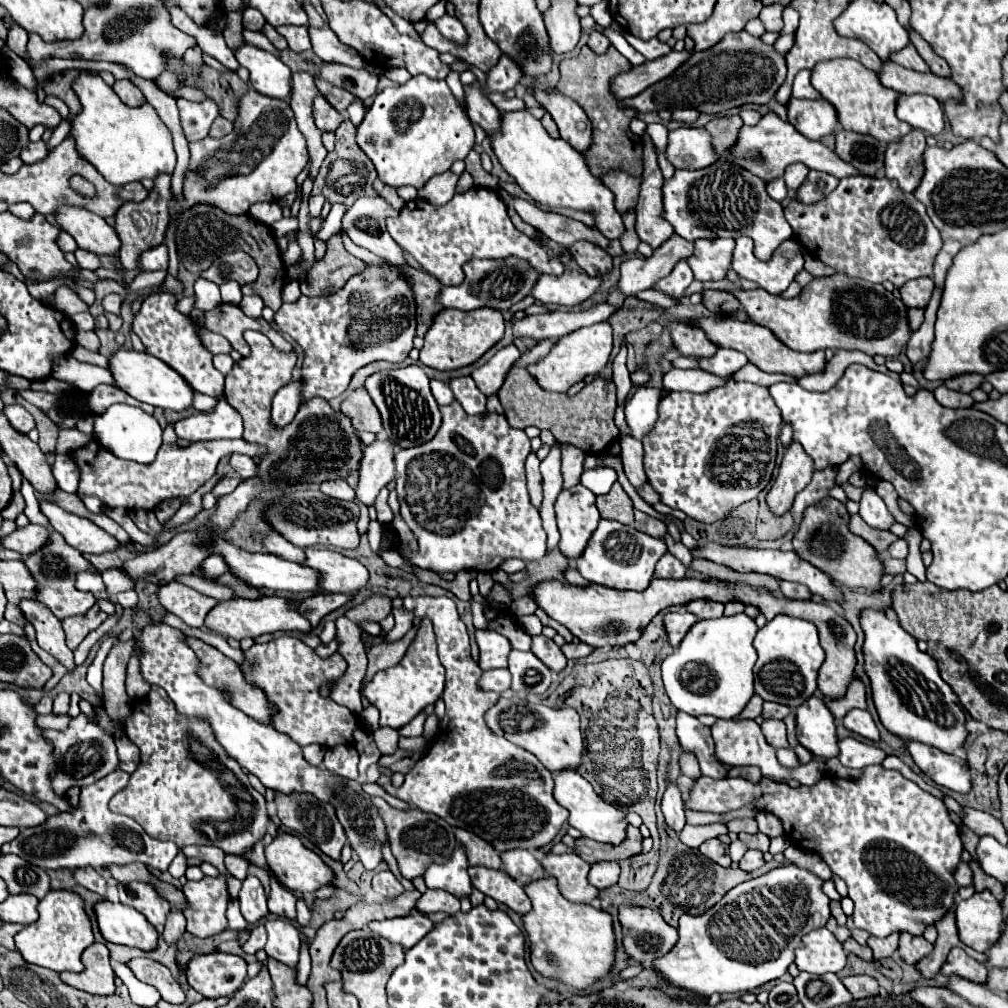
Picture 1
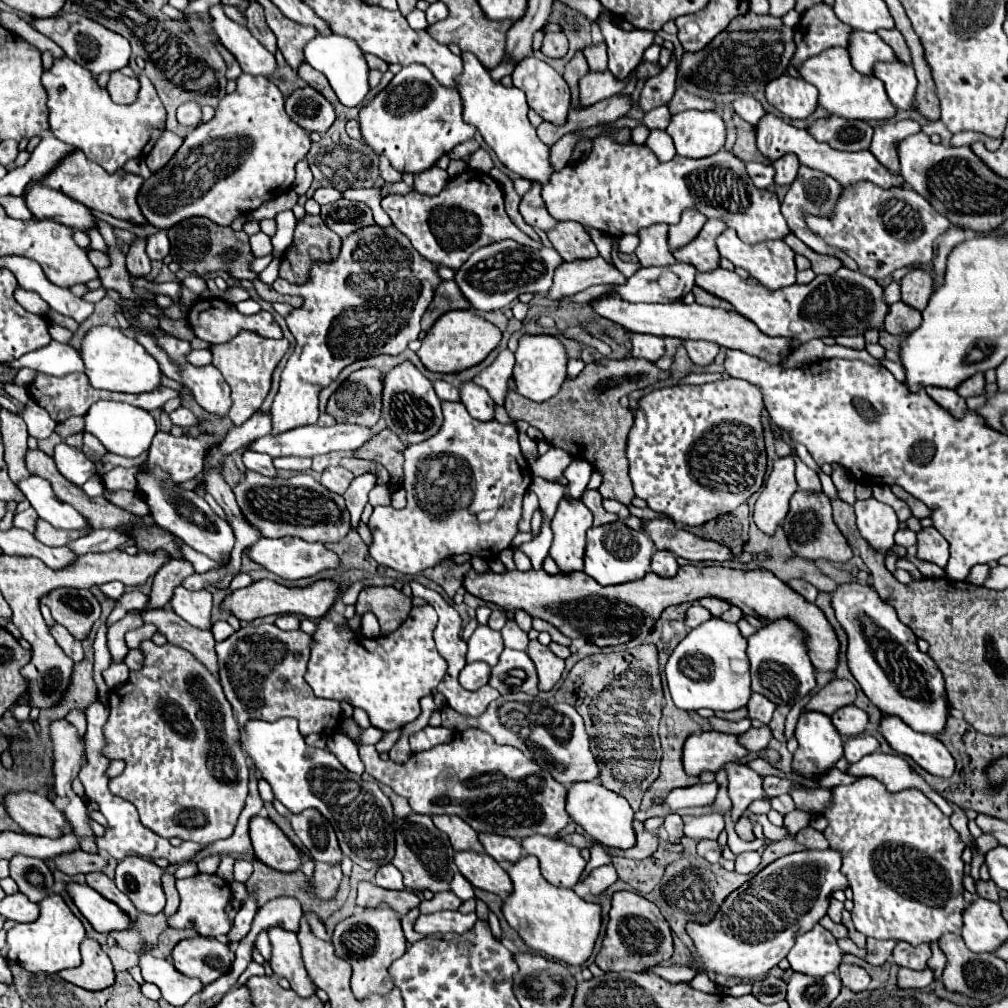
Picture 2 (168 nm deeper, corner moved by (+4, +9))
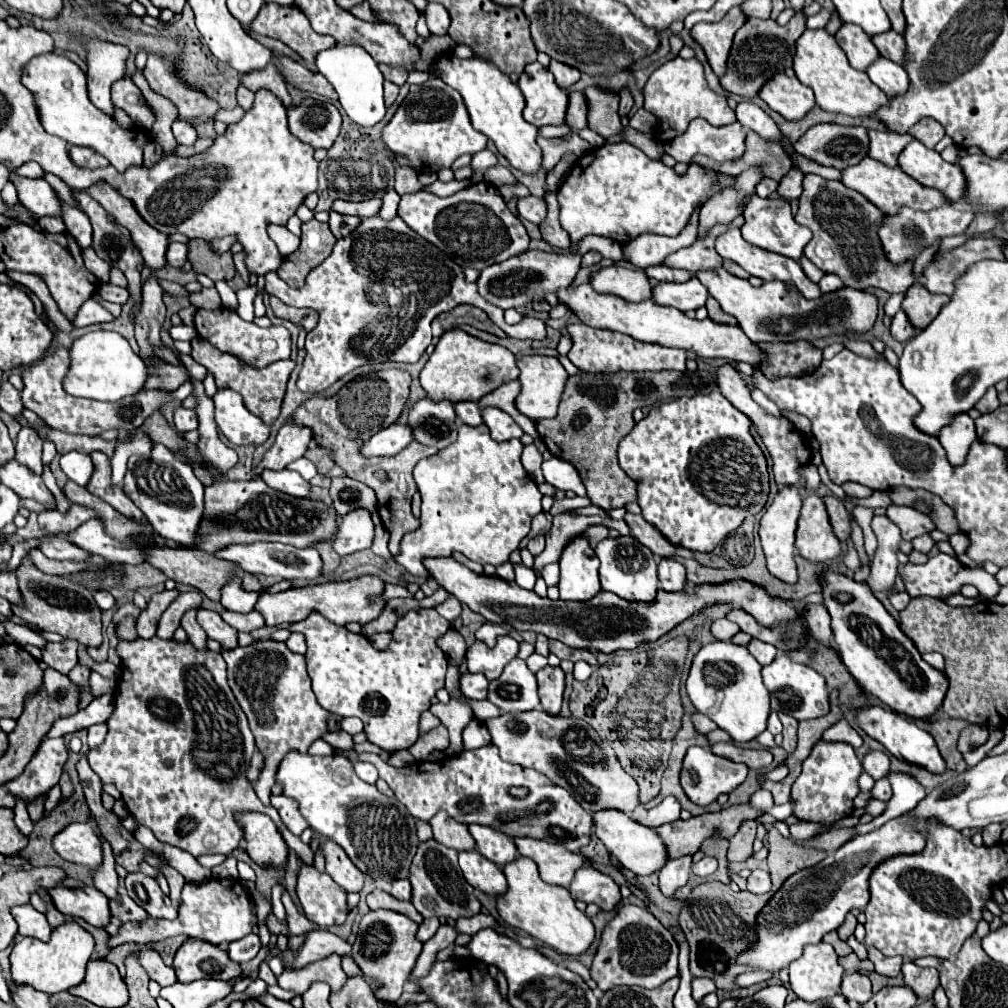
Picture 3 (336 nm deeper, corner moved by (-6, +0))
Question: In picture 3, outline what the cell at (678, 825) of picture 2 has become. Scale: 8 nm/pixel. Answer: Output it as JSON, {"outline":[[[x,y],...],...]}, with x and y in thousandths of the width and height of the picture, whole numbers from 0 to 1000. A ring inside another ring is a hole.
{"outline":[[[678,848],[674,852],[662,854],[660,860],[654,864],[654,880],[662,890],[668,890],[670,882],[680,878],[686,868],[686,848]]]}

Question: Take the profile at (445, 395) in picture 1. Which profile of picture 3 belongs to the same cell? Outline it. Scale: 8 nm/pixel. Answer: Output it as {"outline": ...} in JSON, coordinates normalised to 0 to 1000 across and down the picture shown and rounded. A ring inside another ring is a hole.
{"outline":[[[455,398],[455,400],[451,400],[451,410],[453,410],[453,414],[455,414],[461,422],[473,424],[473,422],[479,420],[475,402],[469,400],[469,398]]]}

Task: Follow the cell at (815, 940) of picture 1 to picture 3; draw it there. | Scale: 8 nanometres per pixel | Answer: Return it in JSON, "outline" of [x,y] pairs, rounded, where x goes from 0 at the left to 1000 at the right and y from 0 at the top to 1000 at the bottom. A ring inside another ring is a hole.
{"outline":[[[822,936],[801,938],[797,947],[783,957],[785,983],[793,991],[811,993],[832,985],[836,959]]]}

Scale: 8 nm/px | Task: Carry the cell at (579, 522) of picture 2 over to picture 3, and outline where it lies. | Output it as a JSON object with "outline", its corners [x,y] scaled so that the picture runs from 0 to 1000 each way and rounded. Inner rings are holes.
{"outline":[[[580,529],[572,531],[559,545],[555,555],[557,574],[555,574],[555,592],[561,596],[582,596],[596,586],[594,582],[594,555],[584,541]]]}

